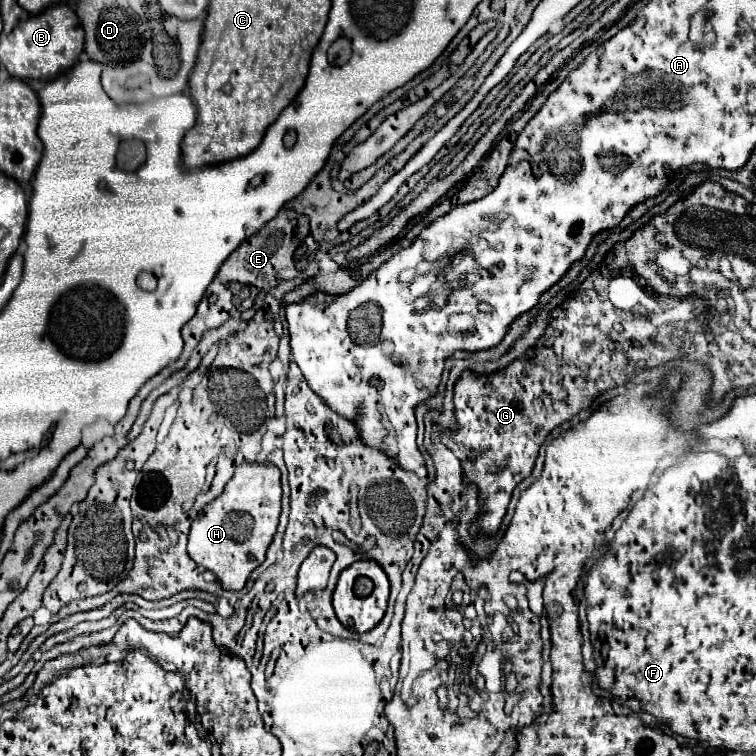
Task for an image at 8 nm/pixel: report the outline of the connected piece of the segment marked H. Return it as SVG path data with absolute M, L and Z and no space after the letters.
M241 464L221 496L211 500L193 520L189 556L211 570L225 590L241 590L249 574L265 560L281 512L281 472L273 464Z

